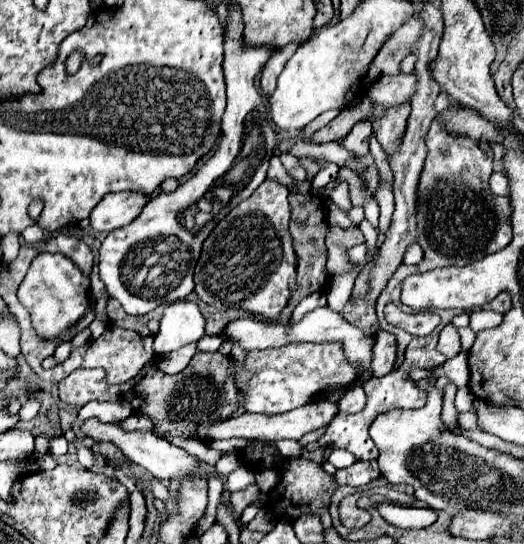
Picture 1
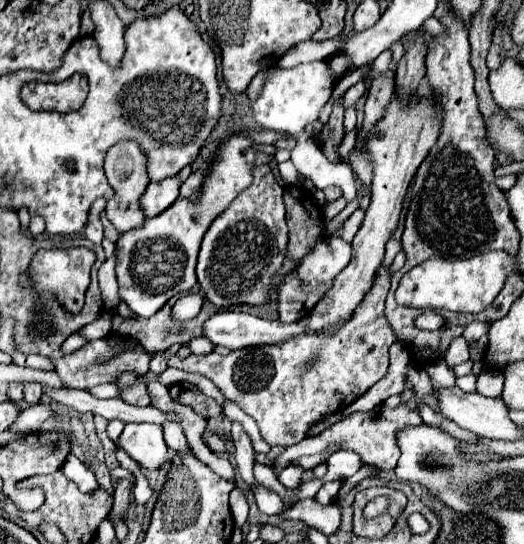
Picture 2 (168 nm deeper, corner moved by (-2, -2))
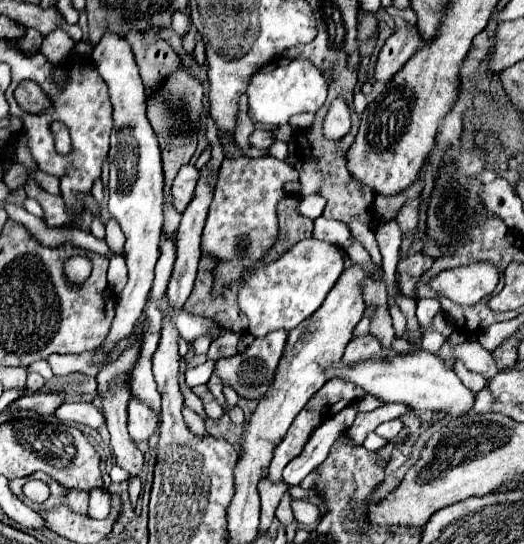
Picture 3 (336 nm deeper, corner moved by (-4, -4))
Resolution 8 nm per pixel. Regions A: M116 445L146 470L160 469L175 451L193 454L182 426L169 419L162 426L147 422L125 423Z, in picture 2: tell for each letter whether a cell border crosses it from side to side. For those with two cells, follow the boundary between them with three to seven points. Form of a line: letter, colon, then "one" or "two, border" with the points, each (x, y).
A: two, border (161, 426), (163, 441), (170, 453)

